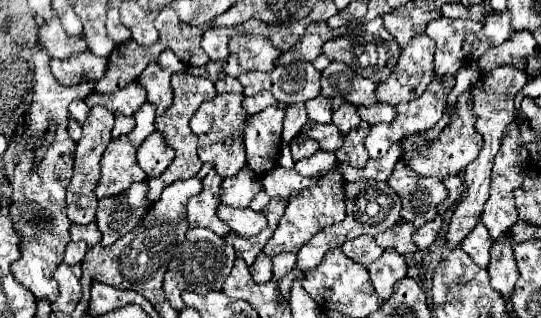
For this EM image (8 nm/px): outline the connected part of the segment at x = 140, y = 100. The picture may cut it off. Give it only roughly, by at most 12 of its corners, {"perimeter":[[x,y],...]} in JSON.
{"perimeter":[[138,82],[118,92],[86,96],[86,104],[132,116],[146,92]]}

